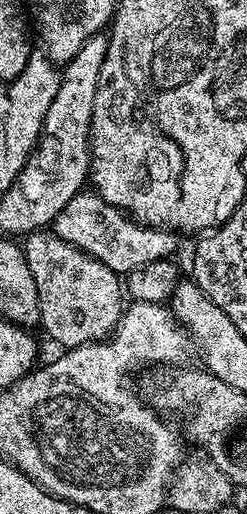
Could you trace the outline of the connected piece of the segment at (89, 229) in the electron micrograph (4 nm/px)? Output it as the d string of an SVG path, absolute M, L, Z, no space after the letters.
M83 191L68 199L68 207L64 207L60 215L56 215L52 231L60 239L83 249L88 255L92 255L92 259L104 263L104 267L119 275L128 275L148 263L173 258L174 248L179 241L171 230L143 225L116 206L109 205L93 191Z

